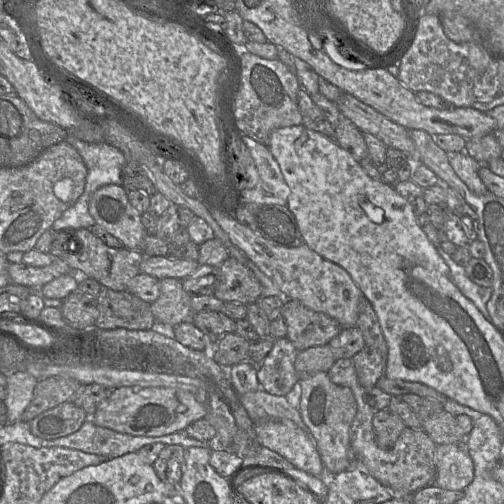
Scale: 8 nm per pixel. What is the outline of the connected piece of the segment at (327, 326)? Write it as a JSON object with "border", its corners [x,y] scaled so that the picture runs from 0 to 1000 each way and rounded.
{"border":[[[565,593],[556,613],[569,647],[567,669],[591,696],[647,685],[681,653],[661,631],[587,595]]]}

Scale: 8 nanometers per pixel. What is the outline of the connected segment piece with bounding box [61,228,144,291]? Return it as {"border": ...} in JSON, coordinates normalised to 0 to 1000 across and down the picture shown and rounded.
{"border":[[[173,452],[149,456],[143,470],[153,472],[159,484],[155,492],[135,490],[129,484],[129,502],[121,514],[137,526],[143,540],[157,548],[185,552],[206,571],[244,577],[252,573],[254,560],[278,542],[278,524],[286,514],[282,498],[218,490]]]}

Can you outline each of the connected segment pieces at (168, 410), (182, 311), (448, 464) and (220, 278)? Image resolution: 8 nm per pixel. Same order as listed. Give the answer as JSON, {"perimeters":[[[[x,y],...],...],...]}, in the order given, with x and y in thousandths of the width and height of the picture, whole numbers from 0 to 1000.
{"perimeters":[[[[236,768],[216,774],[212,790],[177,831],[196,847],[214,849],[234,859],[260,865],[313,867],[365,855],[375,841],[407,825],[407,808],[375,776],[329,768]]],[[[325,552],[325,554],[315,554],[315,556],[317,556],[317,585],[315,585],[313,593],[300,603],[300,615],[302,615],[306,629],[308,629],[308,653],[298,653],[298,655],[308,655],[308,657],[315,657],[315,659],[339,659],[339,655],[347,647],[351,647],[355,641],[361,641],[363,637],[375,635],[379,631],[379,625],[381,625],[379,591],[381,591],[381,587],[377,587],[373,581],[369,581],[365,577],[363,567],[361,567],[361,558],[355,554]]],[[[907,881],[867,883],[861,905],[863,960],[885,972],[921,972],[940,948],[940,923],[927,895]]],[[[454,508],[431,532],[425,587],[442,599],[492,605],[520,589],[520,567],[498,534]]]]}

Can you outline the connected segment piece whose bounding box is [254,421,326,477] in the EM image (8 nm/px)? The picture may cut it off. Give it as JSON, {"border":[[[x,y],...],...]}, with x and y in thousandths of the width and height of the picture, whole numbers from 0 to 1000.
{"border":[[[528,835],[504,841],[504,871],[522,887],[567,909],[579,923],[621,944],[647,946],[647,935],[627,881],[611,855],[597,853],[573,835]]]}

